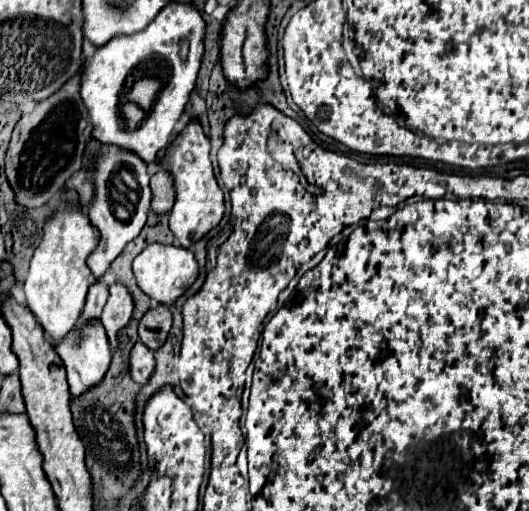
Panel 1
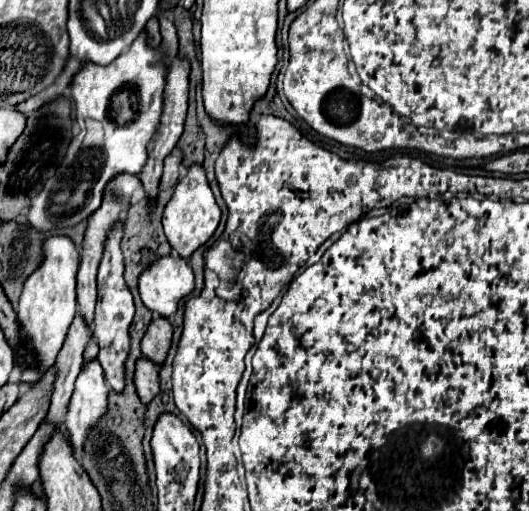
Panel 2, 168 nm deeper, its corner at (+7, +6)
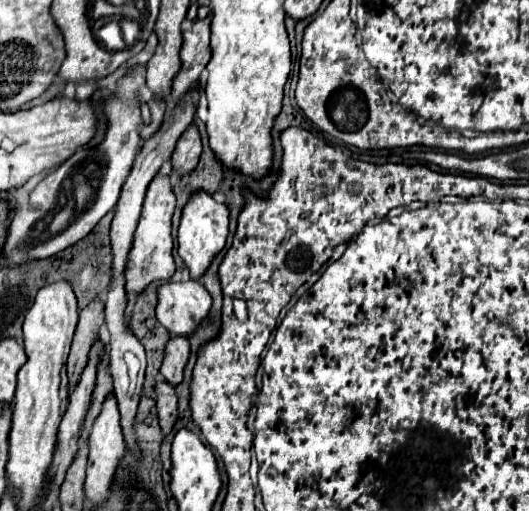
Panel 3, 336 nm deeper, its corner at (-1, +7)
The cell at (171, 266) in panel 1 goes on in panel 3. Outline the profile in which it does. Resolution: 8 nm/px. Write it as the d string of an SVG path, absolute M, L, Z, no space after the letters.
M199 279L163 283L157 289L157 319L171 335L191 335L211 307L211 295Z

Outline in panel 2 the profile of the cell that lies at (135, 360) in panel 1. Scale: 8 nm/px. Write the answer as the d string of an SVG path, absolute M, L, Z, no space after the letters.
M141 358L135 370L135 386L143 406L147 406L159 394L159 368L155 364L149 364L149 360Z

